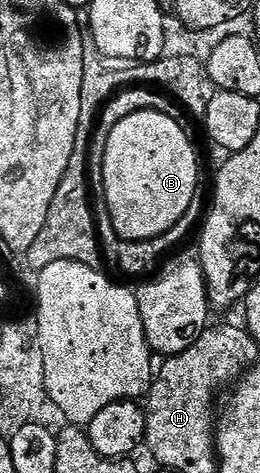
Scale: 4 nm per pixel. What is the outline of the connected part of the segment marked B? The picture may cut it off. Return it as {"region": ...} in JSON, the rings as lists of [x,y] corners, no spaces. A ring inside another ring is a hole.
{"region":[[[136,111],[128,115],[112,131],[108,143],[103,144],[104,149],[104,194],[103,202],[108,202],[108,215],[112,218],[112,227],[117,231],[119,238],[124,241],[135,241],[137,239],[157,239],[159,235],[167,235],[180,223],[180,218],[192,207],[196,199],[196,182],[200,179],[200,167],[196,164],[196,147],[192,144],[190,136],[184,132],[184,127],[176,119],[163,115],[160,111]]]}

